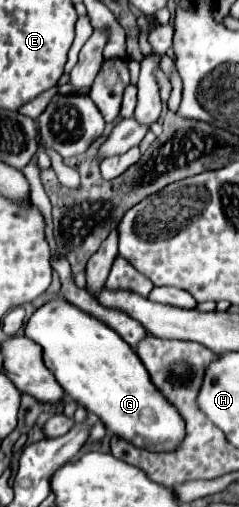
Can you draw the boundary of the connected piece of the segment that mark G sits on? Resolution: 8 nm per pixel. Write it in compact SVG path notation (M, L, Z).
M55 296L35 310L25 326L25 336L43 348L43 362L65 394L85 406L87 412L97 414L111 434L155 452L169 452L179 446L185 436L183 418L153 386L133 348L105 322Z

